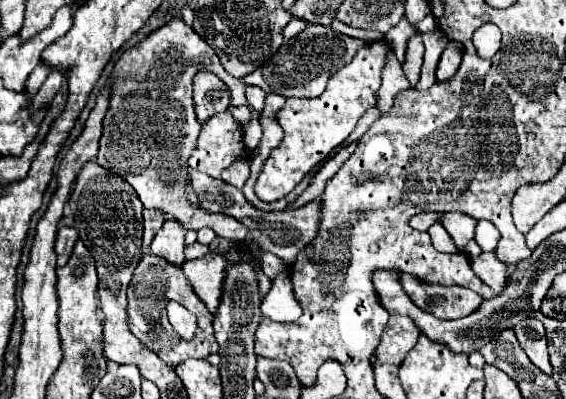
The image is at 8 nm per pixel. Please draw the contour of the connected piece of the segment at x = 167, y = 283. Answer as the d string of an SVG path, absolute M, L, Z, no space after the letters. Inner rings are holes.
M145 254L141 258L141 262L137 264L131 284L127 288L127 324L129 330L149 348L153 350L157 356L161 356L161 360L165 360L169 366L177 366L181 362L185 362L187 358L207 358L211 352L217 352L217 340L213 336L213 314L205 308L205 304L201 304L201 300L197 298L197 294L193 292L193 288L189 286L185 274L181 268L169 264L165 258L159 258L155 254ZM167 300L177 300L179 304L187 306L187 310L191 310L197 316L197 334L193 340L185 342L181 340L165 314L165 306L163 302Z

